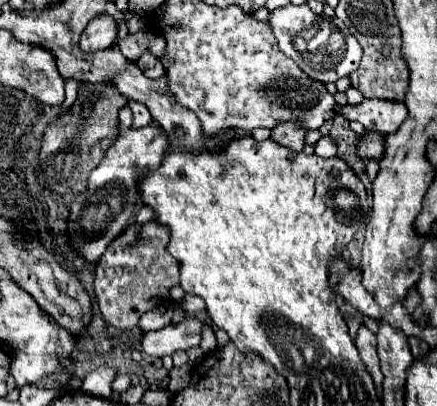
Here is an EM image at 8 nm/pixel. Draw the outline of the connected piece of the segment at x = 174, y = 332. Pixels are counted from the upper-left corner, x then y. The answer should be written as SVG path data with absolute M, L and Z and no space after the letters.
M185 317L181 323L149 331L143 337L143 353L149 357L165 357L179 349L187 351L201 343L201 327L203 323L197 317Z

